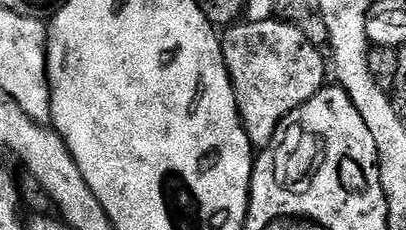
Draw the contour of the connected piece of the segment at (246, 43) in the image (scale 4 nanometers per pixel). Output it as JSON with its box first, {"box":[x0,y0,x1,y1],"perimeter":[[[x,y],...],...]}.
{"box":[220,18,327,149],"perimeter":[[[281,18],[235,23],[221,33],[220,39],[244,130],[255,149],[269,148],[282,119],[304,106],[327,83],[327,57],[325,60],[323,49],[304,38],[295,24]]]}

